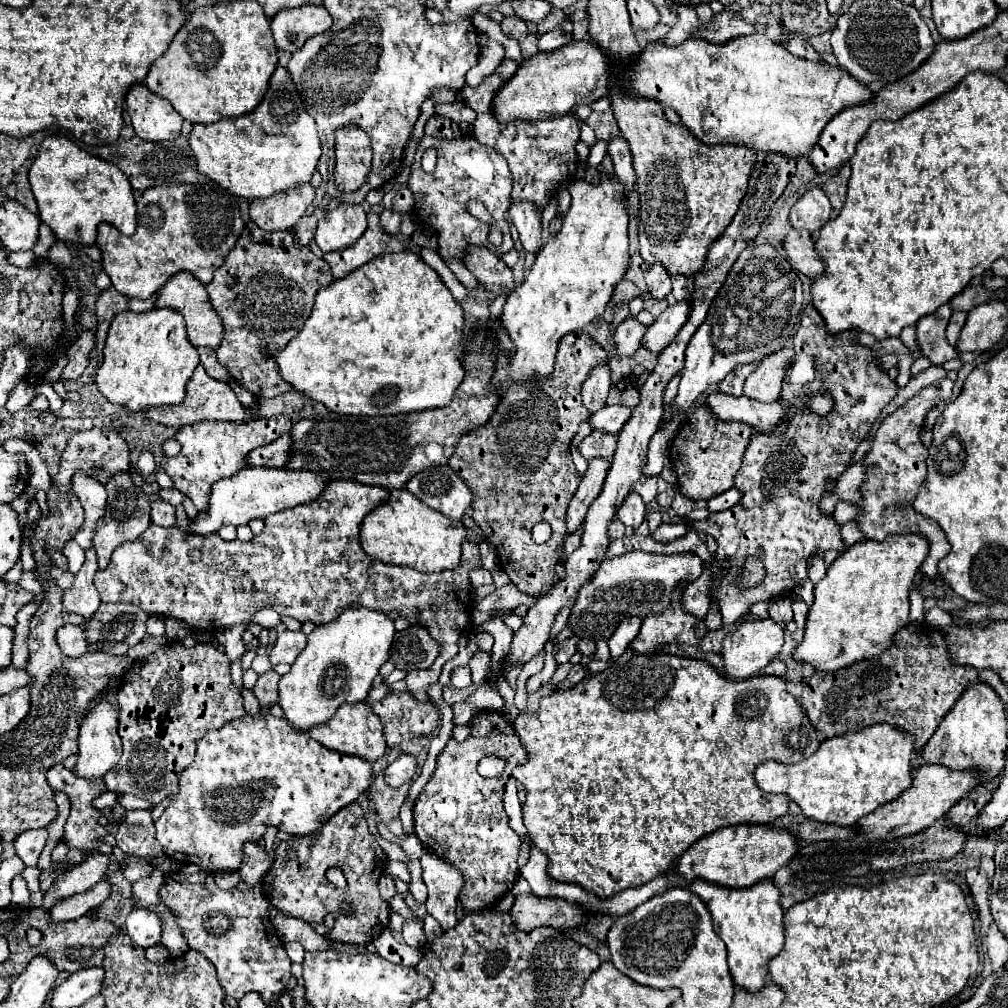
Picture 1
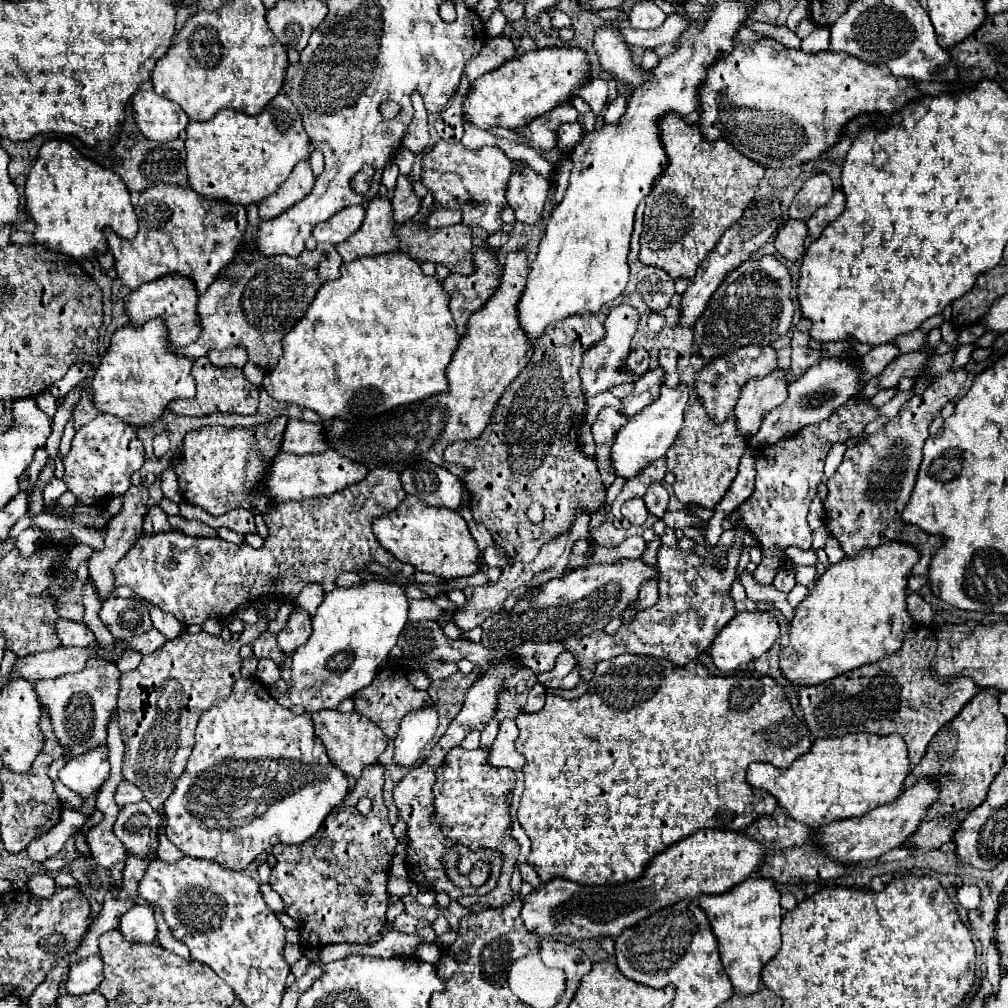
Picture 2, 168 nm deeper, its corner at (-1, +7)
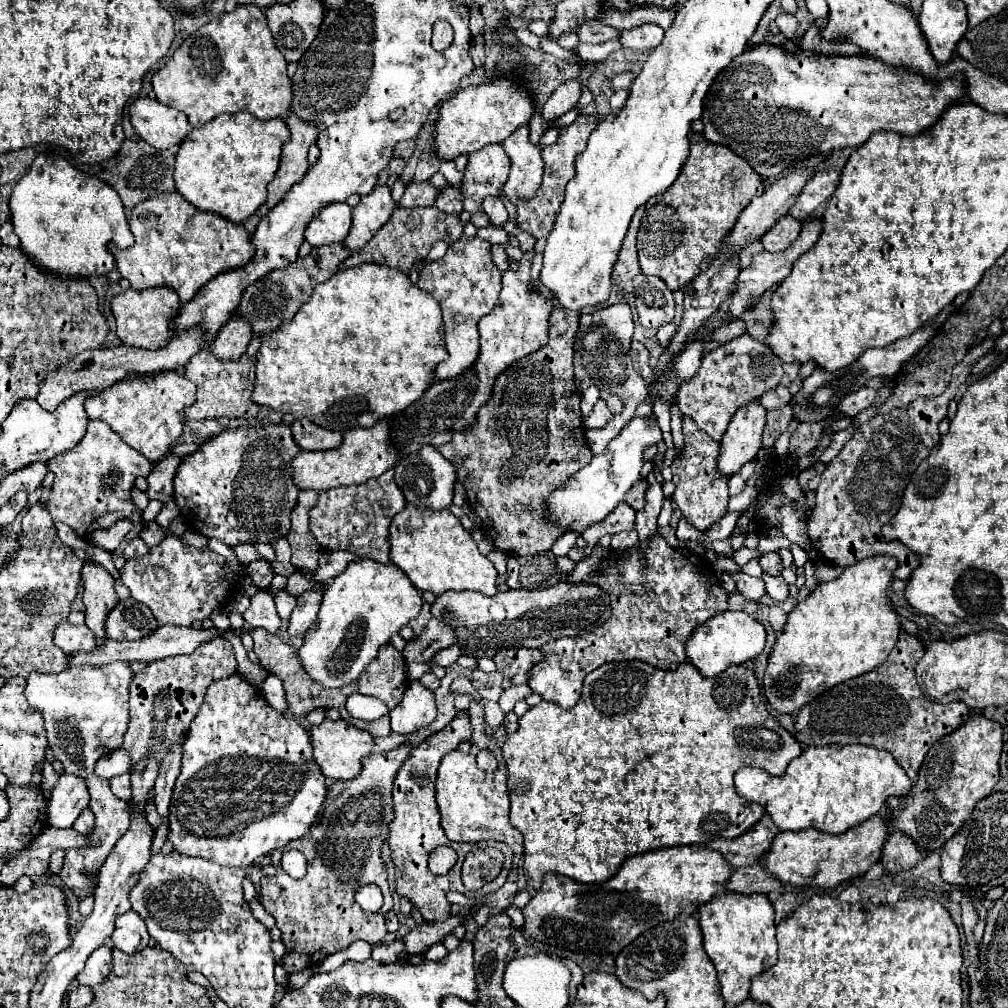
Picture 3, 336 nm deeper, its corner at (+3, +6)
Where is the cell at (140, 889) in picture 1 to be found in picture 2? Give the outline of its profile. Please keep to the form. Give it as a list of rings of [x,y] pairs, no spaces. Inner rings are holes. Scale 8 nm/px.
[[[148,800],[128,804],[120,810],[114,824],[114,834],[126,846],[130,854],[138,854],[146,860],[156,852],[156,828],[160,822],[160,812],[156,812]]]

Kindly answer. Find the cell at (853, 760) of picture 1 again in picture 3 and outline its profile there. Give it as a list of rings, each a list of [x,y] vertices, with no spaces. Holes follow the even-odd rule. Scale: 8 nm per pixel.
[[[860,743],[854,745],[824,745],[824,747],[806,747],[804,753],[790,761],[786,773],[782,777],[772,777],[764,769],[758,767],[742,767],[736,773],[736,791],[746,801],[760,803],[766,813],[770,813],[772,821],[782,831],[800,831],[800,829],[818,829],[824,833],[844,833],[844,829],[856,827],[868,817],[886,809],[886,801],[890,795],[906,795],[912,787],[912,781],[898,765],[892,753],[876,747],[866,747]]]

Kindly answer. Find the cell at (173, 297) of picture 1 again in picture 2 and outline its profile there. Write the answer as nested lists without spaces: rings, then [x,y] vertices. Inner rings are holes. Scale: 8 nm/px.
[[[168,274],[158,280],[146,282],[144,286],[136,288],[124,298],[124,308],[130,318],[130,324],[144,326],[152,318],[164,320],[164,326],[168,330],[168,344],[170,346],[188,346],[200,336],[200,324],[198,324],[198,292],[194,288],[194,282],[180,276],[180,274]]]

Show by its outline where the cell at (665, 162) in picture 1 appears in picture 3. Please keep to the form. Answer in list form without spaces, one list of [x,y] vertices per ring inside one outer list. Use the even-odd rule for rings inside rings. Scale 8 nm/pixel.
[[[690,133],[690,155],[678,179],[666,193],[648,199],[648,203],[644,205],[646,211],[642,217],[642,227],[638,231],[638,259],[642,273],[658,275],[672,291],[686,287],[696,275],[700,275],[700,271],[704,271],[704,267],[710,265],[710,261],[714,261],[724,235],[728,235],[732,223],[736,223],[736,215],[740,215],[740,211],[752,201],[752,197],[760,195],[762,191],[762,177],[748,165],[746,159],[740,159],[724,145],[706,141],[702,133]]]

